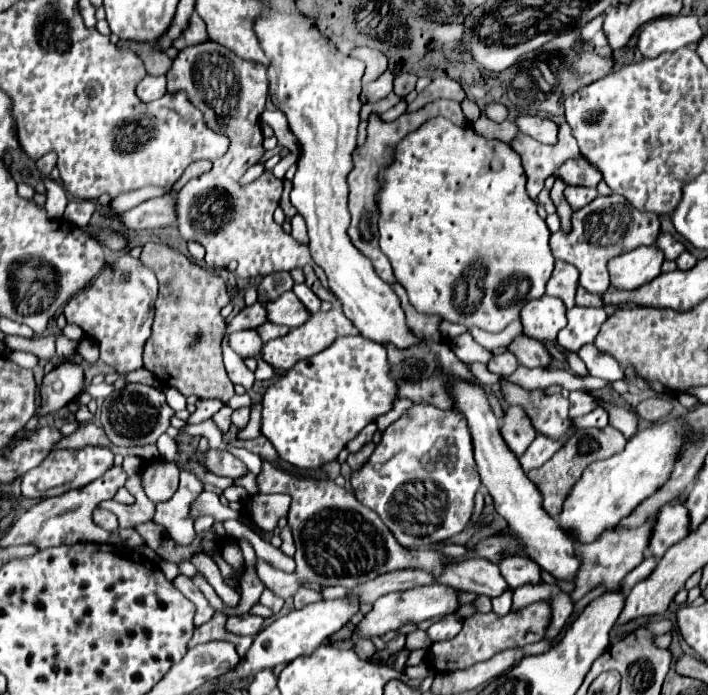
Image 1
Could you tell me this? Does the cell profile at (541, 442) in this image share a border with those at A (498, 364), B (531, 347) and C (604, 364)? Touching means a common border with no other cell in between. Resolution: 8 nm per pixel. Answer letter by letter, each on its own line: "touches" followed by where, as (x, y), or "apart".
A: apart
B: apart
C: apart

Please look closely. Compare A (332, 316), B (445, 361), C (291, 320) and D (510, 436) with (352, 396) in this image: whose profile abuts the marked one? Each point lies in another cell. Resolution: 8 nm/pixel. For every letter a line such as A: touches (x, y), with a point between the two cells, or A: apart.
A: touches (318, 352)
B: touches (391, 372)
C: apart
D: apart

